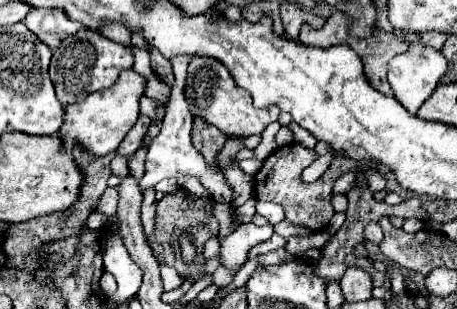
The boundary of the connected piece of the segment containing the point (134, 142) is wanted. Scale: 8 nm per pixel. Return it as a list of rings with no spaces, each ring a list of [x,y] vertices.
[[[145,114],[139,116],[139,120],[135,122],[135,126],[127,132],[127,136],[123,138],[123,142],[119,144],[119,150],[117,154],[121,156],[131,156],[139,146],[141,146],[141,140],[143,140],[143,134],[147,132],[149,128],[149,118]]]

